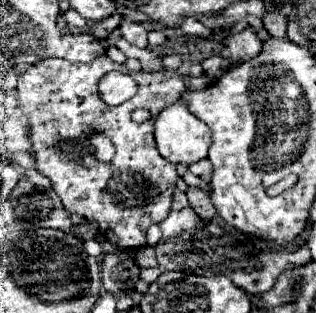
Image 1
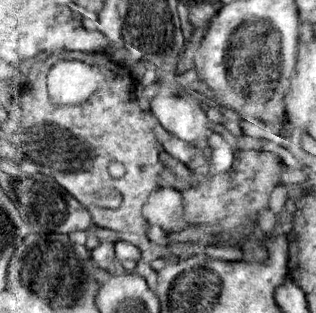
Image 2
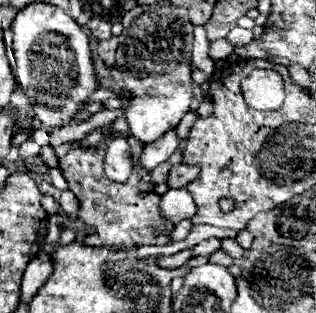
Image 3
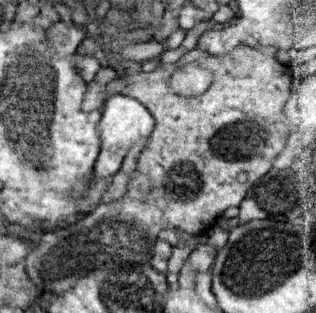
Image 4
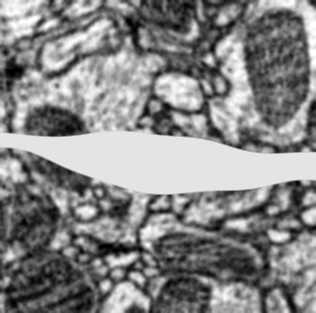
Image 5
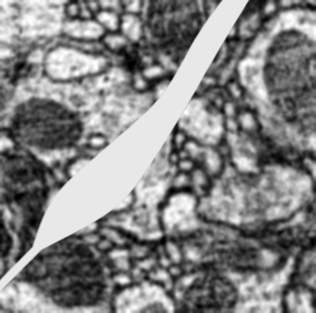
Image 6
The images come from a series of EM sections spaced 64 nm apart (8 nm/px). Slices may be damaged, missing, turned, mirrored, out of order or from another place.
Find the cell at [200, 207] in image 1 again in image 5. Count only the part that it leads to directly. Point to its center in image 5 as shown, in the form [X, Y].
[179, 202]

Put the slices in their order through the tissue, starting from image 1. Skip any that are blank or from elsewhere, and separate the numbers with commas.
1, 4, 5, 6, 2, 3

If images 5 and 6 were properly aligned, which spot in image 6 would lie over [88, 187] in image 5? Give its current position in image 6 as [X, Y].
[83, 144]

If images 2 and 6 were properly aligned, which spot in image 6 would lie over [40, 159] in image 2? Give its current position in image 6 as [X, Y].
[18, 133]

